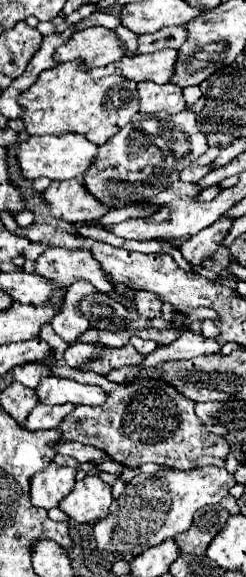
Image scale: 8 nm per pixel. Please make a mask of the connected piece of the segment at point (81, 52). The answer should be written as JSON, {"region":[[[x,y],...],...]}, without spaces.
{"region":[[[92,26],[76,34],[68,44],[56,50],[56,60],[68,62],[74,58],[82,58],[86,68],[102,68],[124,58],[126,50],[120,36],[114,30]]]}

